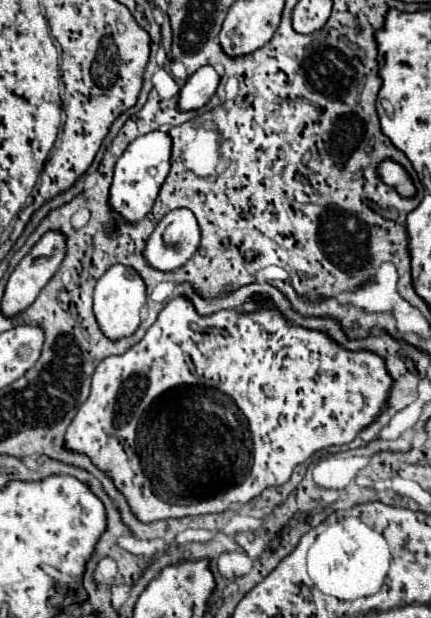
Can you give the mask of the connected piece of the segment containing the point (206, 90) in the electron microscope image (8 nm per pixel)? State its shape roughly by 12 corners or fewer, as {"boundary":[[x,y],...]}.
{"boundary":[[200,67],[182,87],[178,111],[196,111],[218,87],[214,67]]}

